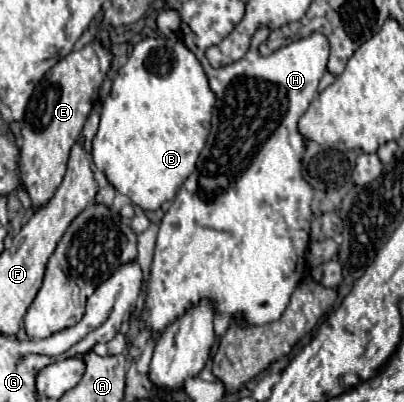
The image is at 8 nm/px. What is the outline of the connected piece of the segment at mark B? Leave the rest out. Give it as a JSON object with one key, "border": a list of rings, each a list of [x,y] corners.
{"border":[[[168,37],[142,39],[134,45],[128,63],[118,71],[112,89],[102,103],[100,127],[92,139],[92,161],[110,185],[130,197],[134,205],[144,211],[160,209],[162,203],[172,201],[178,187],[194,171],[194,163],[210,133],[210,111],[214,107],[214,93],[210,93],[206,73],[194,53],[180,41]]]}

